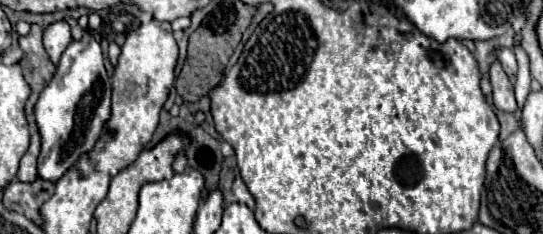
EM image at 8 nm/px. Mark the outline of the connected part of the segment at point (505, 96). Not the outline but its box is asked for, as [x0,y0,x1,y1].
[490,62,518,112]

